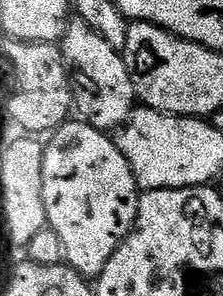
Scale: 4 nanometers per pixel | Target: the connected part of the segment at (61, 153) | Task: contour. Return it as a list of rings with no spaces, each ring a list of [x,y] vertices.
[[[67,120],[49,135],[42,152],[42,195],[46,225],[56,232],[62,245],[65,265],[87,280],[97,279],[108,260],[134,229],[140,187],[128,160],[120,152],[117,141],[109,133],[97,130],[81,120]]]

